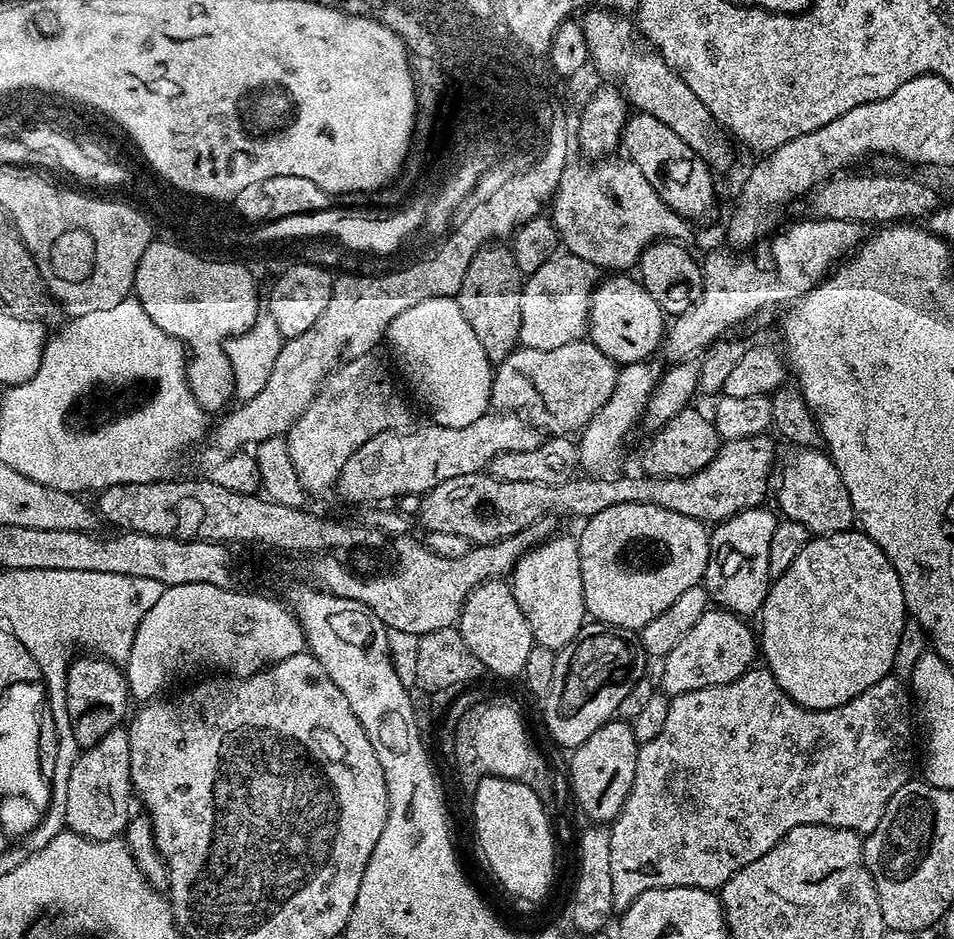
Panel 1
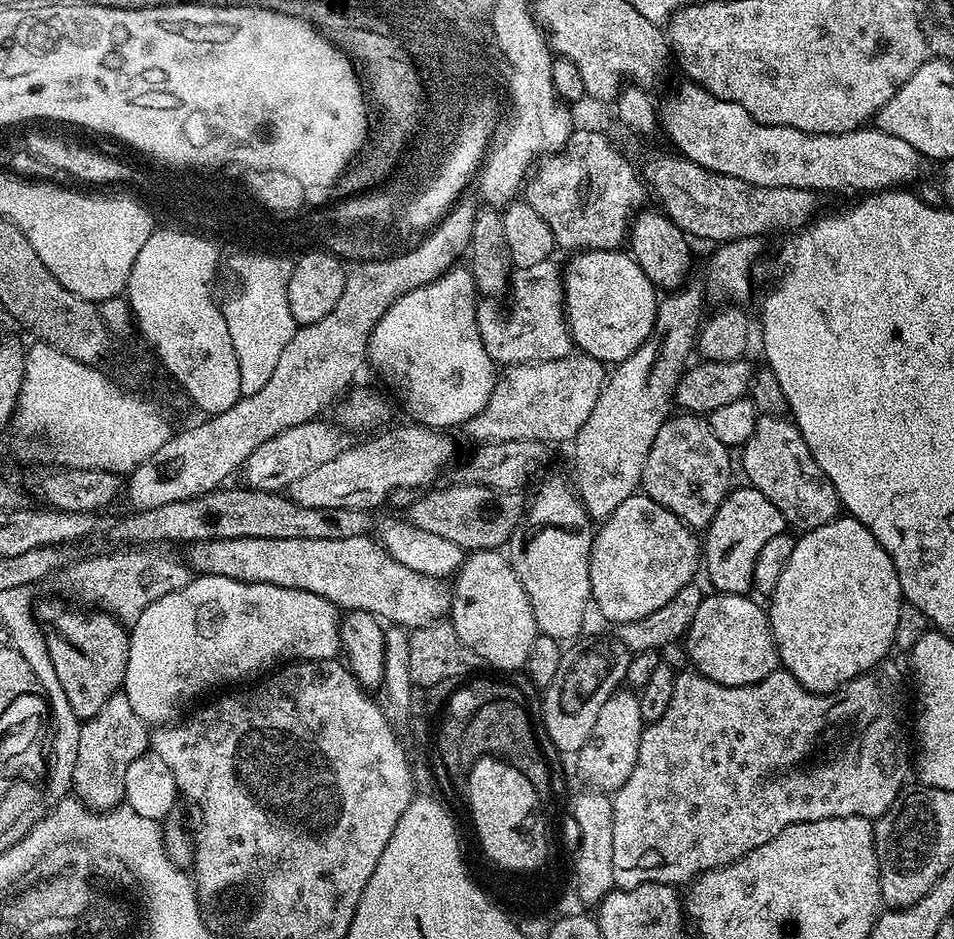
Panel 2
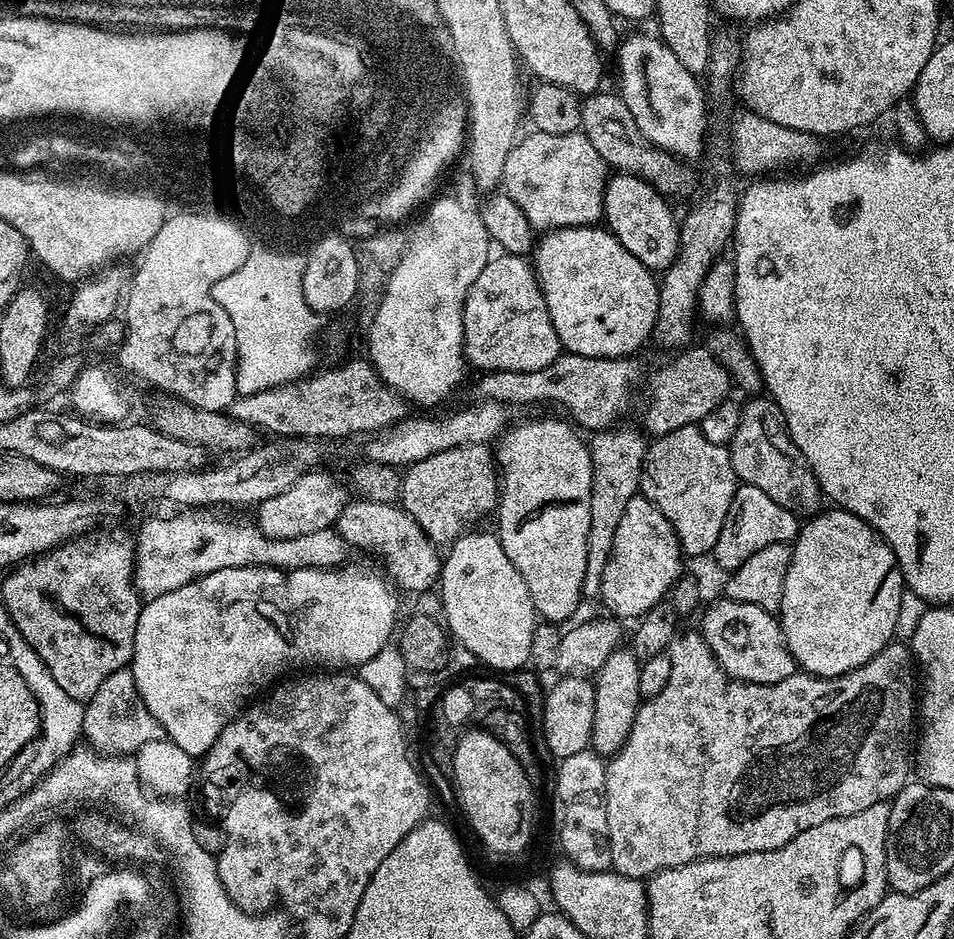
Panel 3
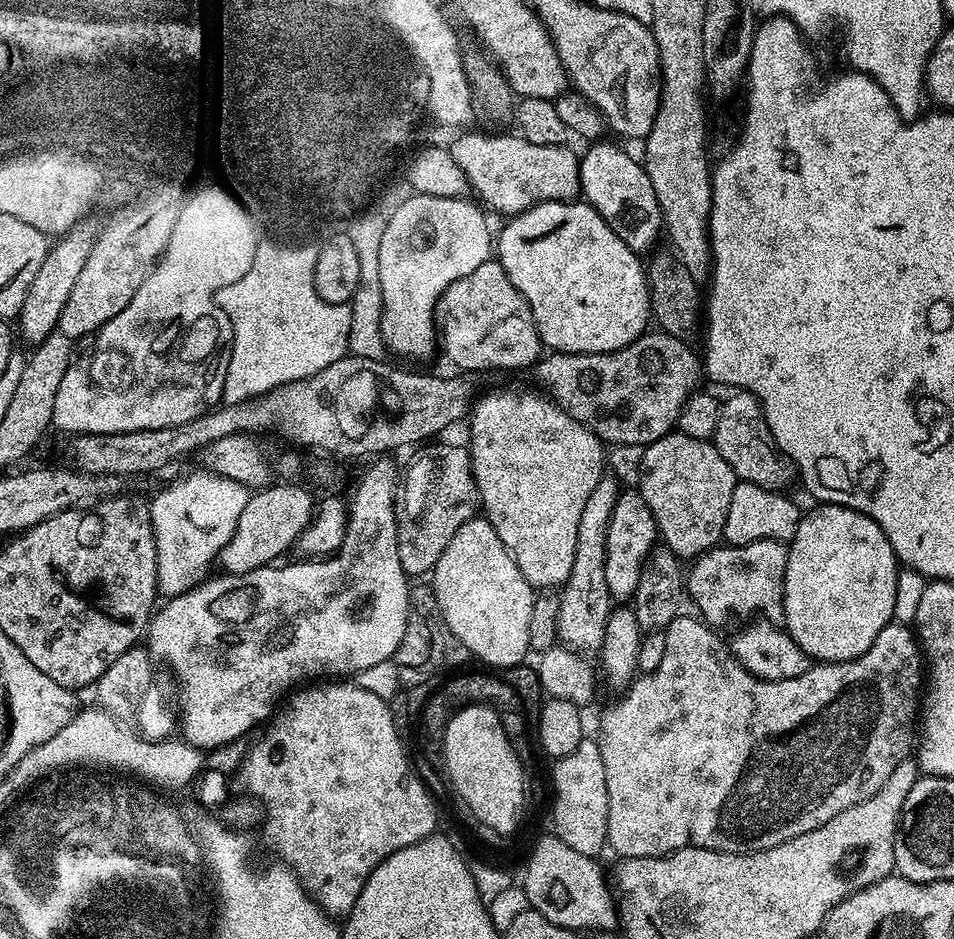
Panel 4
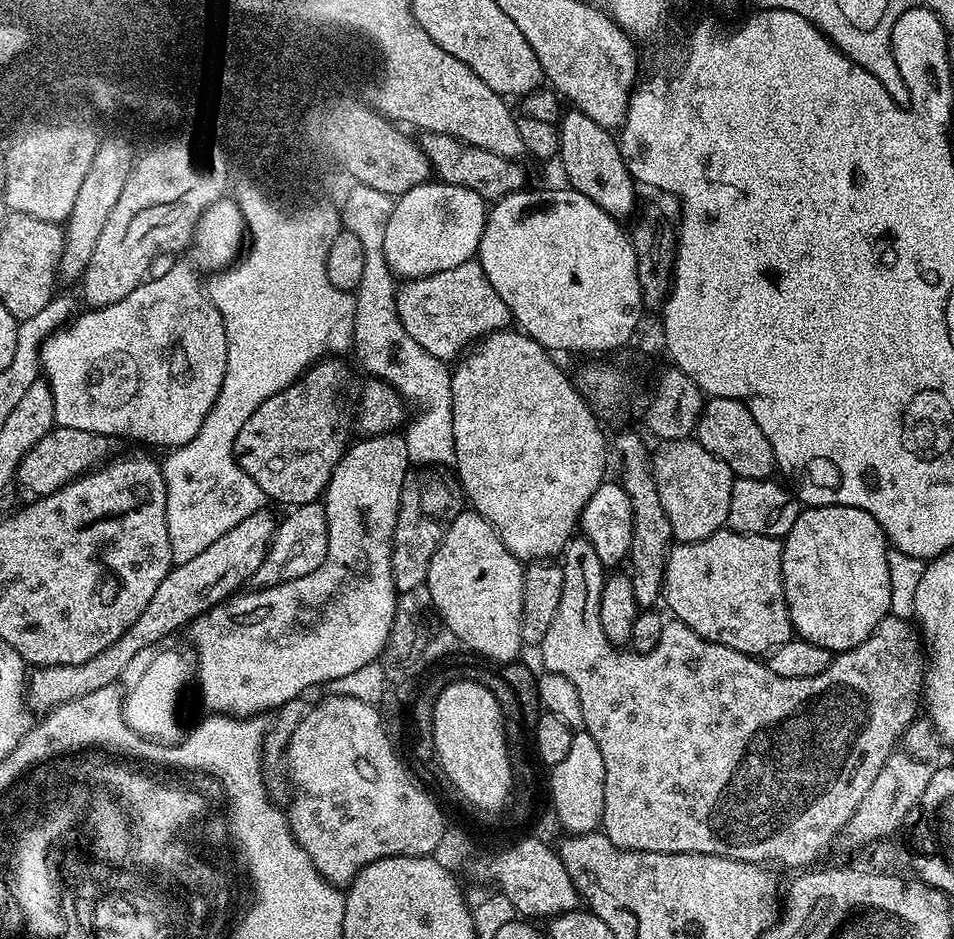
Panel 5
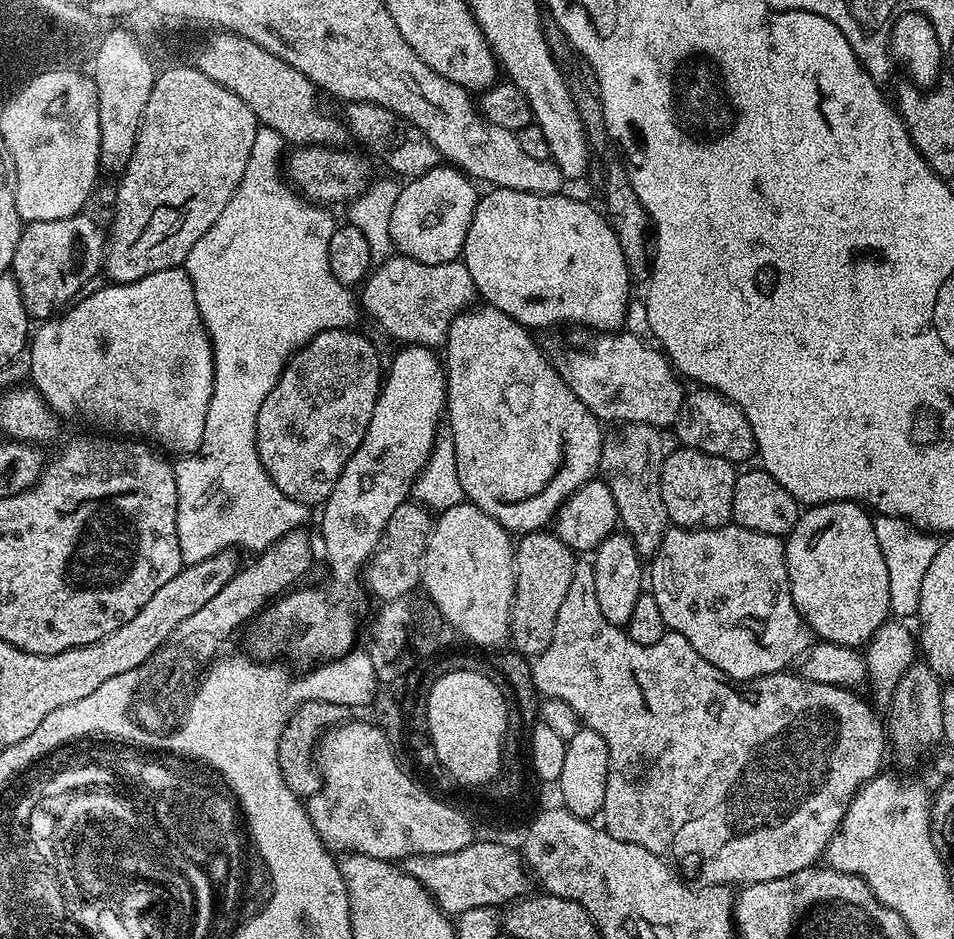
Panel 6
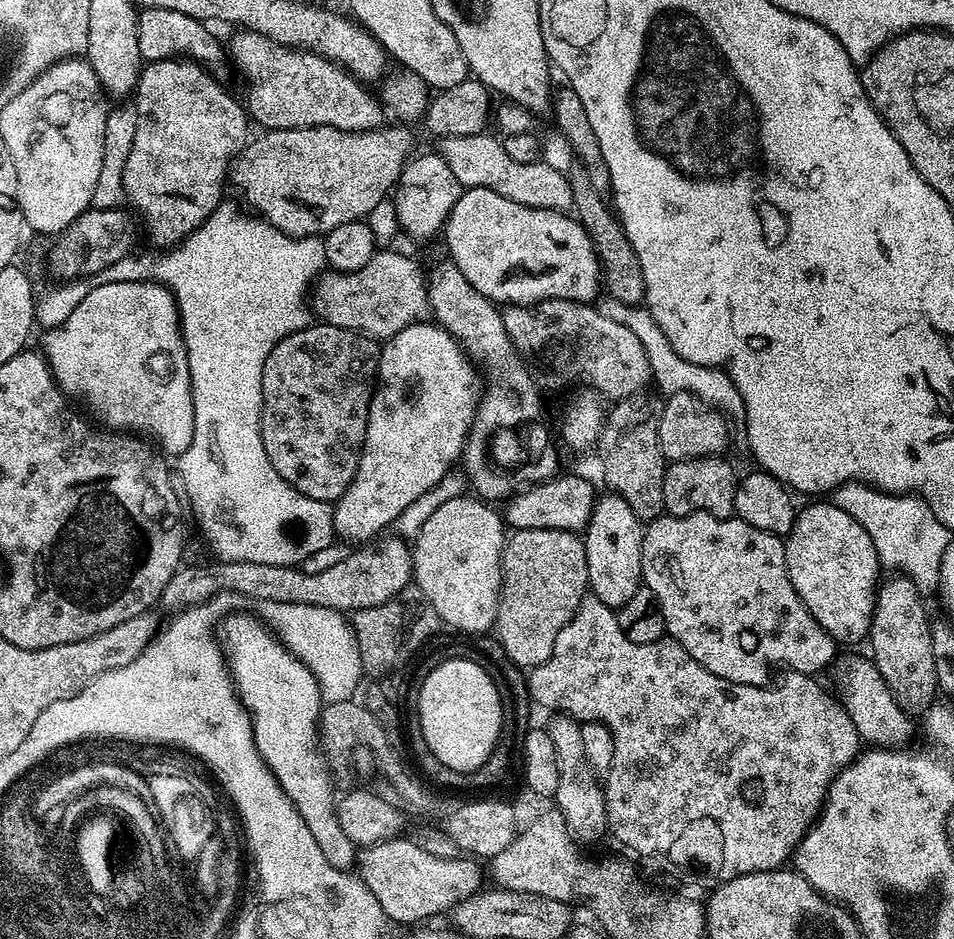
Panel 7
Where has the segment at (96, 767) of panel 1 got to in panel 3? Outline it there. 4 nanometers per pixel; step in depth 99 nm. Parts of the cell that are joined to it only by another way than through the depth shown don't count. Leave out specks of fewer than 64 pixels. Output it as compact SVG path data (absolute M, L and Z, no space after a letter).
M120 668L114 674L110 674L110 678L106 678L106 682L102 682L98 690L94 690L94 694L83 708L82 736L87 747L98 753L135 754L144 743L165 739L164 728L156 721L154 714L146 710L128 668Z

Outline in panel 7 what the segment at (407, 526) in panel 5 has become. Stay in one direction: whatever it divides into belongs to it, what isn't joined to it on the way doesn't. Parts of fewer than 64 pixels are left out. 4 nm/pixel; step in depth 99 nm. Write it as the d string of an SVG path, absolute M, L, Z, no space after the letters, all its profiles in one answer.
M395 534L388 535L357 547L360 549L349 556L341 555L340 560L330 566L330 570L320 570L318 574L305 572L300 566L233 560L211 562L205 568L181 566L170 578L170 582L166 582L159 603L168 608L176 608L172 610L180 610L185 606L211 601L215 592L237 592L252 600L268 600L269 605L313 604L335 608L337 612L345 614L351 614L357 608L382 606L382 602L390 602L390 598L409 587L414 580L409 541Z

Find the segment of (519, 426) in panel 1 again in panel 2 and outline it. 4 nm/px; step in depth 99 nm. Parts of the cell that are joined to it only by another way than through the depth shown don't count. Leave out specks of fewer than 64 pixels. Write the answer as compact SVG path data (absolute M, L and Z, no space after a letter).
M415 422L407 423L390 432L381 431L371 435L374 437L357 448L345 447L343 452L330 458L330 462L322 462L322 466L310 470L310 474L293 482L290 489L291 499L301 508L376 510L398 487L420 490L431 485L431 480L451 462L452 455L456 452L456 444L448 437L451 435L447 431L426 428Z

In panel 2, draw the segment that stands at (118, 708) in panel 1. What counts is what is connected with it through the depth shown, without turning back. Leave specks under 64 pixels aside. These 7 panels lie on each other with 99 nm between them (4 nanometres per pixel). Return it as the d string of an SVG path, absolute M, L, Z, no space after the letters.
M44 600L35 605L36 623L44 633L46 650L50 654L50 662L54 662L54 674L58 674L58 682L62 682L62 690L66 693L68 711L77 716L81 722L94 718L102 706L115 692L124 686L126 662L128 661L129 629L115 616L103 610L85 610L83 607L71 608L60 600Z

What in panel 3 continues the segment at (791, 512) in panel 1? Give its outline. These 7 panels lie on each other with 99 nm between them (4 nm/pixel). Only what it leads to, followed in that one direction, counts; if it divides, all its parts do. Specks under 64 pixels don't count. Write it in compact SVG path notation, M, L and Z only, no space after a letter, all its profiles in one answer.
M761 394L743 401L738 430L728 453L740 484L758 486L758 490L770 494L778 506L786 506L786 510L798 518L811 518L821 511L822 493L818 478L814 478L806 458L798 446L794 446L778 406L767 395Z

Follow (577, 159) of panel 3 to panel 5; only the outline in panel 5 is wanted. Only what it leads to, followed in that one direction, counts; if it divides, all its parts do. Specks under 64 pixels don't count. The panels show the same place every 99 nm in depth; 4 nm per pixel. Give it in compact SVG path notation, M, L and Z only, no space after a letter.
M421 131L419 135L420 149L426 154L433 173L443 183L474 190L486 202L495 202L501 196L509 196L511 192L521 191L525 187L524 168L519 159L511 160L490 150L482 150L463 140L456 140L450 134Z

